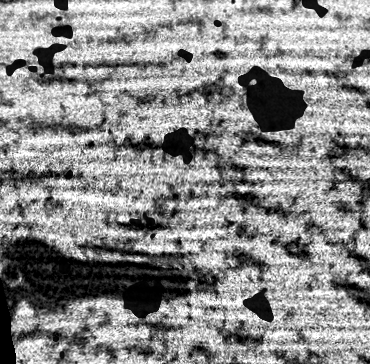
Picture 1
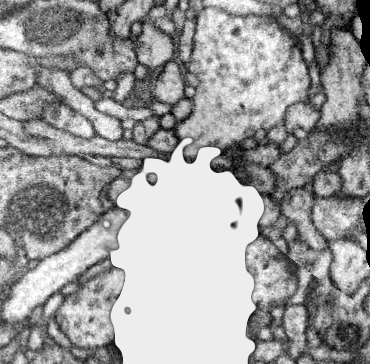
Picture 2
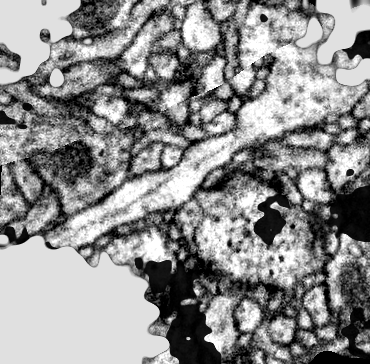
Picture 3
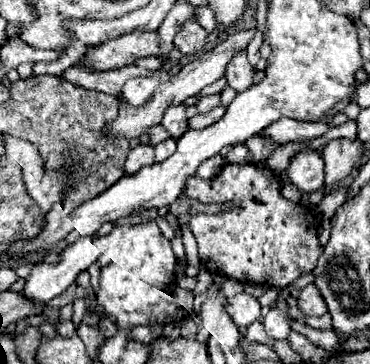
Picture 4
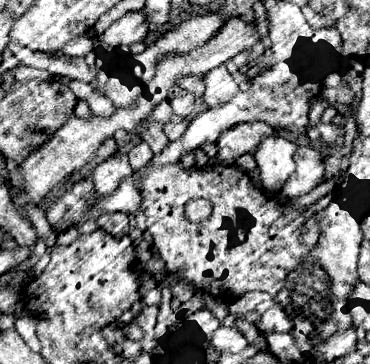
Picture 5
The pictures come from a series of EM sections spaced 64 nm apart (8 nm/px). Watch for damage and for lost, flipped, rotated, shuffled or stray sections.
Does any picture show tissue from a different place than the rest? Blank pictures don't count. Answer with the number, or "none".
1

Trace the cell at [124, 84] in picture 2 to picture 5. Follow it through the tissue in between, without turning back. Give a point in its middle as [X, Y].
[157, 7]

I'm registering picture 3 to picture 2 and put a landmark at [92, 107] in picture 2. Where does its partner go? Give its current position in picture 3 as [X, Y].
[129, 95]

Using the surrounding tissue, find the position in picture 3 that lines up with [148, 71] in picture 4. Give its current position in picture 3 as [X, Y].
[123, 90]

